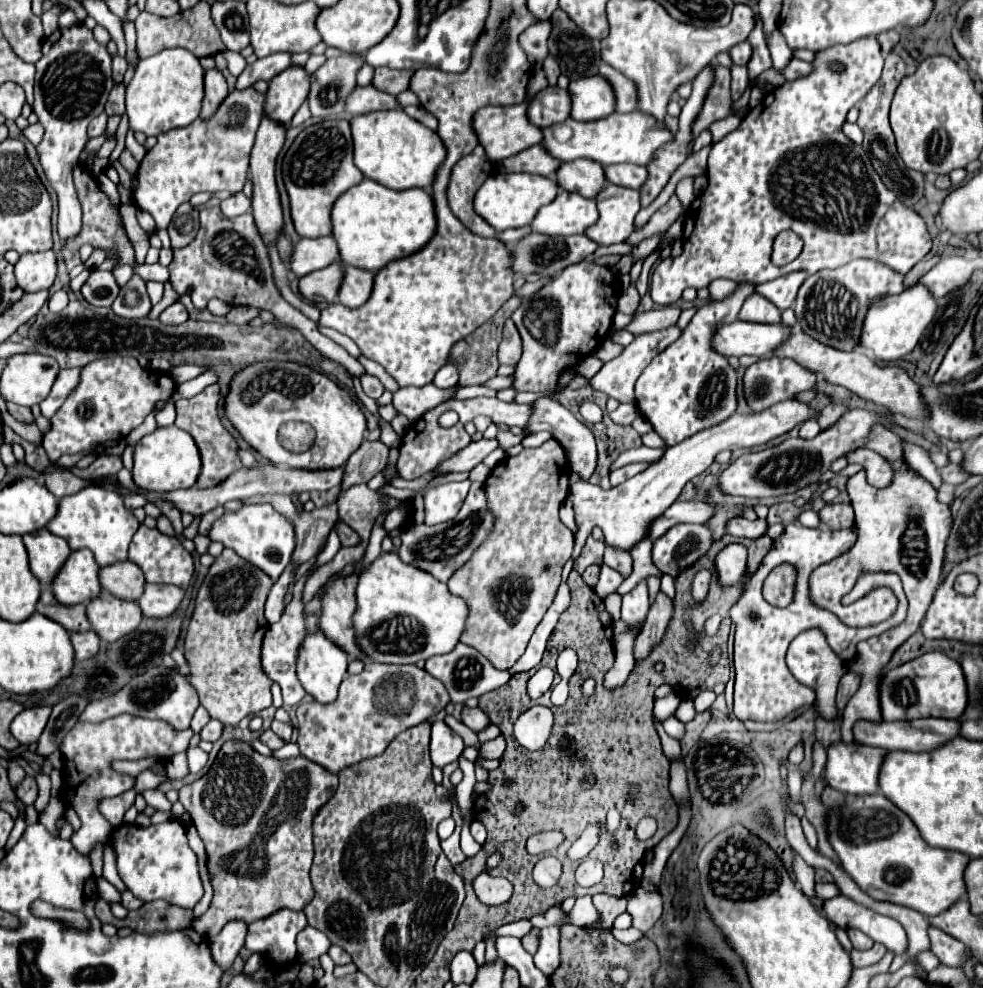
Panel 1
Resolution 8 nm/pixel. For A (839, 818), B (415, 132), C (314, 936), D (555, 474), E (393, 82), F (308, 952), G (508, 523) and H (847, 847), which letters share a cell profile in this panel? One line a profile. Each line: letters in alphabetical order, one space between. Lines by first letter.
A H
B
C F
D G
E

